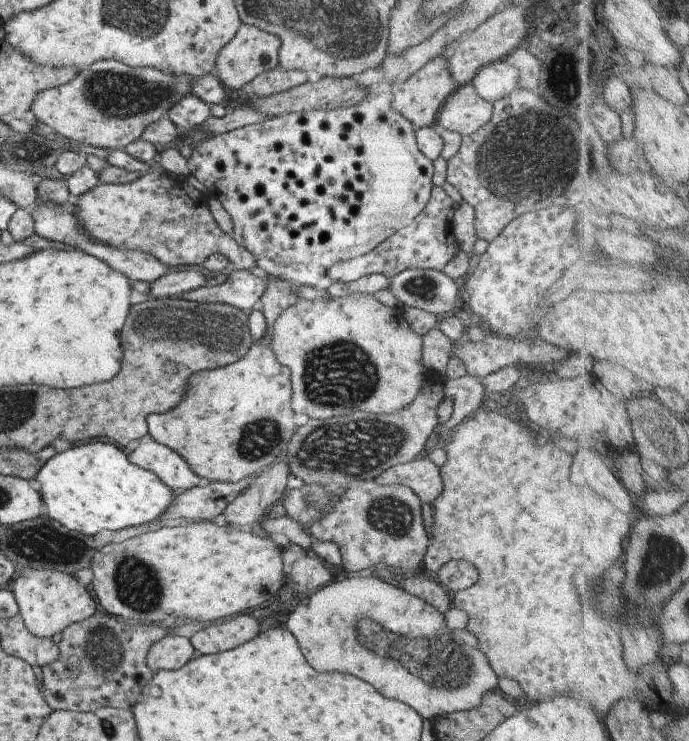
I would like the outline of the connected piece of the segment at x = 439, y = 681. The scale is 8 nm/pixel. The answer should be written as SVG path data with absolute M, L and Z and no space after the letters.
M358 573L349 575L347 579L340 582L330 581L323 587L319 587L313 593L308 595L295 606L293 612L289 614L285 620L285 628L297 638L299 650L303 654L303 658L307 660L307 664L311 664L311 668L315 668L317 672L345 672L345 674L353 674L359 680L365 680L369 686L373 686L383 698L393 698L399 700L403 704L410 706L422 719L428 720L430 717L437 715L449 715L452 712L466 711L475 708L480 703L481 695L485 691L496 690L497 677L493 669L489 666L485 655L477 648L475 637L467 632L467 630L451 631L445 627L443 615L437 612L430 604L419 600L417 597L406 593L400 586L391 586L386 584L373 573Z

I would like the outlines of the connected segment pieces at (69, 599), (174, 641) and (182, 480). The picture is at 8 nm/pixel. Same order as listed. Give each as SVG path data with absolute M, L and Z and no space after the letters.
M30 568L17 572L12 578L11 591L18 606L18 615L25 628L36 637L50 638L67 625L86 619L95 612L85 587L79 586L75 577L61 571Z
M167 634L146 652L146 665L154 672L181 668L193 656L187 637Z
M149 436L141 440L139 446L127 454L127 458L131 460L131 464L148 470L160 478L171 491L187 490L199 484L200 478L181 456L177 456L167 446L157 444Z

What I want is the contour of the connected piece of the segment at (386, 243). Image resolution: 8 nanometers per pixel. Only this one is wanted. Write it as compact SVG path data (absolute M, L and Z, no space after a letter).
M431 187L425 208L404 228L394 232L369 252L358 257L331 263L325 274L335 282L346 283L357 280L366 274L382 274L390 279L405 269L443 270L449 259L459 251L451 236L451 222L455 203L441 187Z

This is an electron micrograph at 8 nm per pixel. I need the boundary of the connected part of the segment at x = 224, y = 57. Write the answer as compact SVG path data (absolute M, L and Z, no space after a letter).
M241 24L235 36L215 57L213 76L222 86L227 86L231 90L245 88L257 75L269 72L278 65L279 47L280 40L275 35L253 25Z

